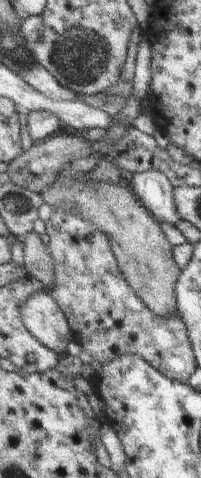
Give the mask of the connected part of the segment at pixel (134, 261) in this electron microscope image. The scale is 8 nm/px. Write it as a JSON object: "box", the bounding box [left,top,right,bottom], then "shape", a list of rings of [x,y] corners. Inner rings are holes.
{"box":[41,164,182,317],"shape":[[[69,164],[49,191],[41,195],[42,200],[50,206],[65,203],[68,209],[79,209],[110,238],[123,277],[149,310],[159,317],[179,314],[176,287],[182,271],[175,261],[174,247],[163,234],[159,222],[131,192],[128,184],[91,183],[86,176],[73,171]]]}

